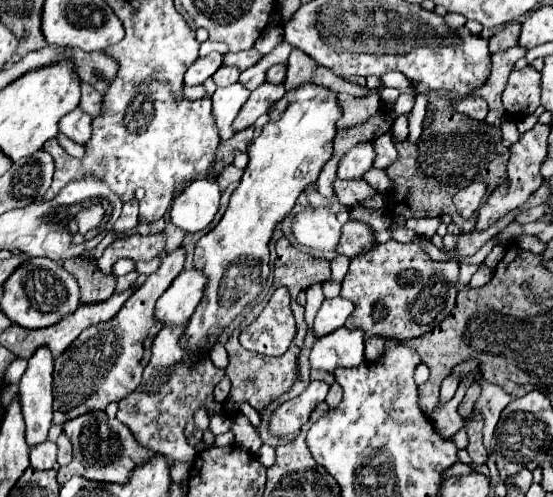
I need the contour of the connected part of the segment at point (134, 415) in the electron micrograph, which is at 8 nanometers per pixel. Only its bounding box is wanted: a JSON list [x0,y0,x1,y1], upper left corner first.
[117,326,225,464]

